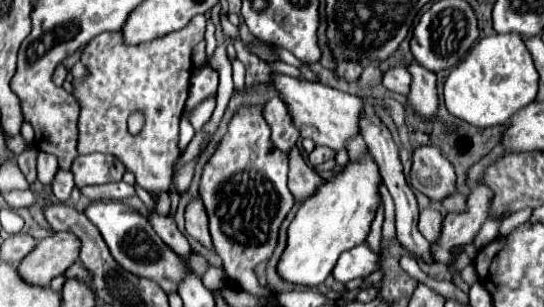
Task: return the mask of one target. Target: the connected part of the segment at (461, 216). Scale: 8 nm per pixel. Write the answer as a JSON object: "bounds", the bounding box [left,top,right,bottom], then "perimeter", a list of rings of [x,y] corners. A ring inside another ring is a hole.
{"bounds":[432,183,490,265],"perimeter":[[[478,183],[476,187],[472,187],[466,199],[466,211],[446,215],[442,237],[436,245],[432,245],[436,261],[448,265],[452,247],[474,243],[482,223],[486,221],[486,207],[490,207],[490,191],[486,191],[486,187]]]}

